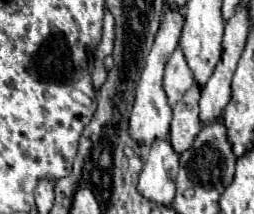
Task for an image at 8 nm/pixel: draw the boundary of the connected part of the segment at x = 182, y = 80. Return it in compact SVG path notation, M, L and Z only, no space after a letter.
M175 50L167 62L165 68L165 94L169 98L169 104L175 106L183 94L193 86L195 78L191 74L191 68L187 66L187 60L183 58L183 50Z

